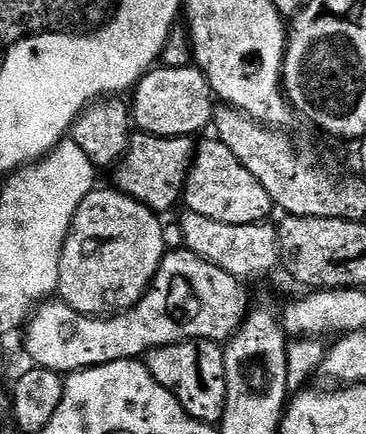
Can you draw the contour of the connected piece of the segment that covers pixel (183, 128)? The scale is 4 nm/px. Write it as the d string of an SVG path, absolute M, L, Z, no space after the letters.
M157 65L140 79L130 95L133 124L143 134L158 137L196 137L199 131L213 126L218 100L204 72L195 65L170 69Z

